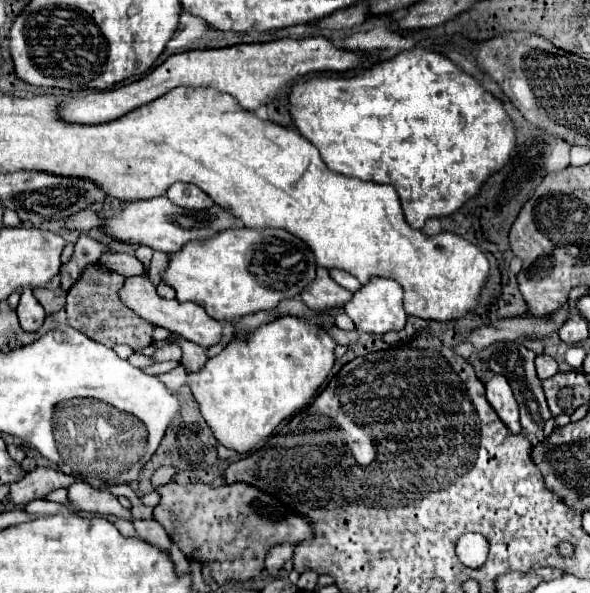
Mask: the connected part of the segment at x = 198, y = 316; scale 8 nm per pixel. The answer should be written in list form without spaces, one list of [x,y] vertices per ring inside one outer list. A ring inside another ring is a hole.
[[[143,275],[127,277],[123,283],[123,289],[119,291],[119,299],[123,301],[123,305],[133,309],[139,317],[143,317],[145,321],[151,321],[151,325],[163,327],[171,333],[177,333],[177,335],[185,337],[187,341],[193,341],[201,347],[211,347],[211,345],[219,343],[219,339],[221,339],[221,323],[211,319],[203,307],[199,307],[195,303],[179,303],[177,299],[173,299],[173,301],[161,299],[157,295],[153,283]]]

